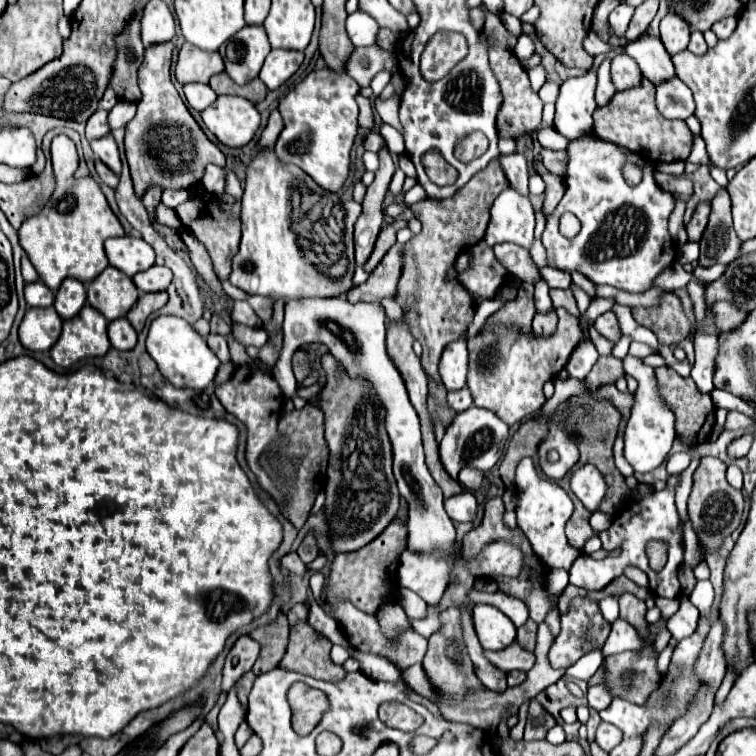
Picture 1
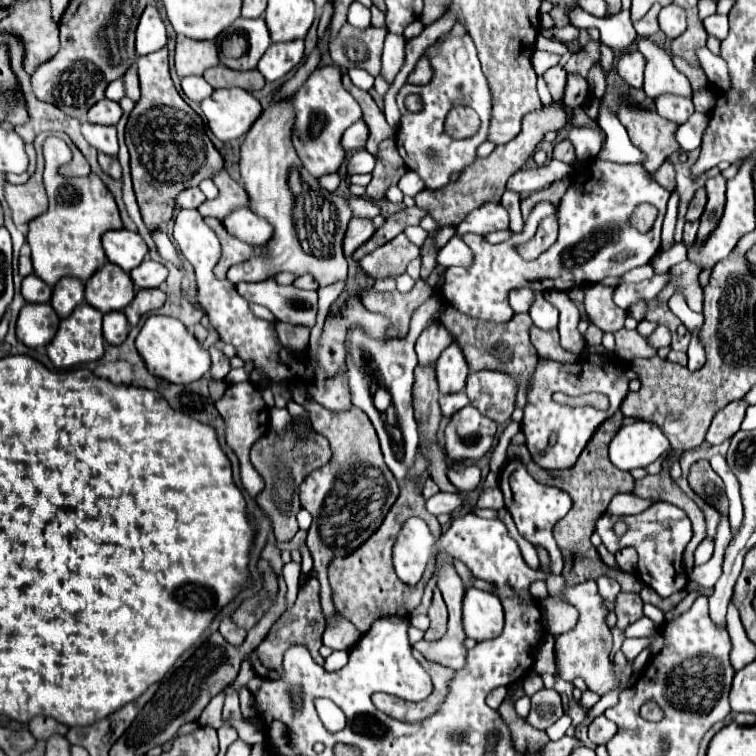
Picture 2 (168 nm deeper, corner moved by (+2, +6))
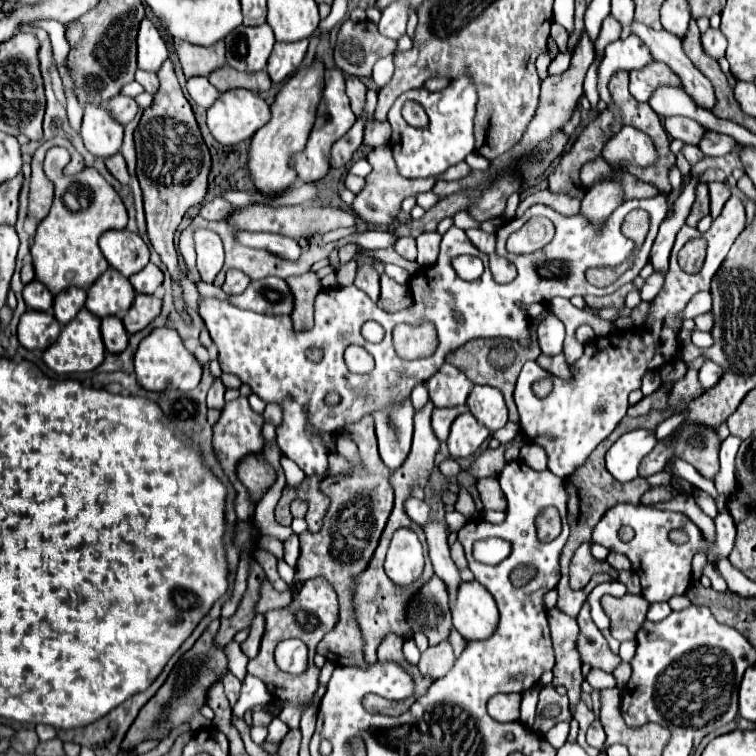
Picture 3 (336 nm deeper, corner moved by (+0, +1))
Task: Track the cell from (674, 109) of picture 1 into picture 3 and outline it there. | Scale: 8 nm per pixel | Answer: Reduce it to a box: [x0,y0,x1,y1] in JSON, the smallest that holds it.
[664,117,706,145]

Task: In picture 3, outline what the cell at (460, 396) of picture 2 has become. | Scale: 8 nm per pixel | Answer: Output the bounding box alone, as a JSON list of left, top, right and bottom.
[432,407,466,443]

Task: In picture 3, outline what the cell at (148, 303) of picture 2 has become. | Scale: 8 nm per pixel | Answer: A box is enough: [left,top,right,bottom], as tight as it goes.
[122,293,162,333]

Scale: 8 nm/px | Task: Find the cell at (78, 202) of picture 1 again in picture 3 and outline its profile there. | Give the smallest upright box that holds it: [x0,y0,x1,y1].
[30,167,128,295]

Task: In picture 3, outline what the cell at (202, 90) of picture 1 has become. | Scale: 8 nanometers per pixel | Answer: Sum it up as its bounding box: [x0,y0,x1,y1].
[186,77,220,109]

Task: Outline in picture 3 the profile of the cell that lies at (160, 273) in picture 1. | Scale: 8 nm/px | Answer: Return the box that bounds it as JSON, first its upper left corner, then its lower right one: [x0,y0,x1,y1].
[130,263,162,293]

